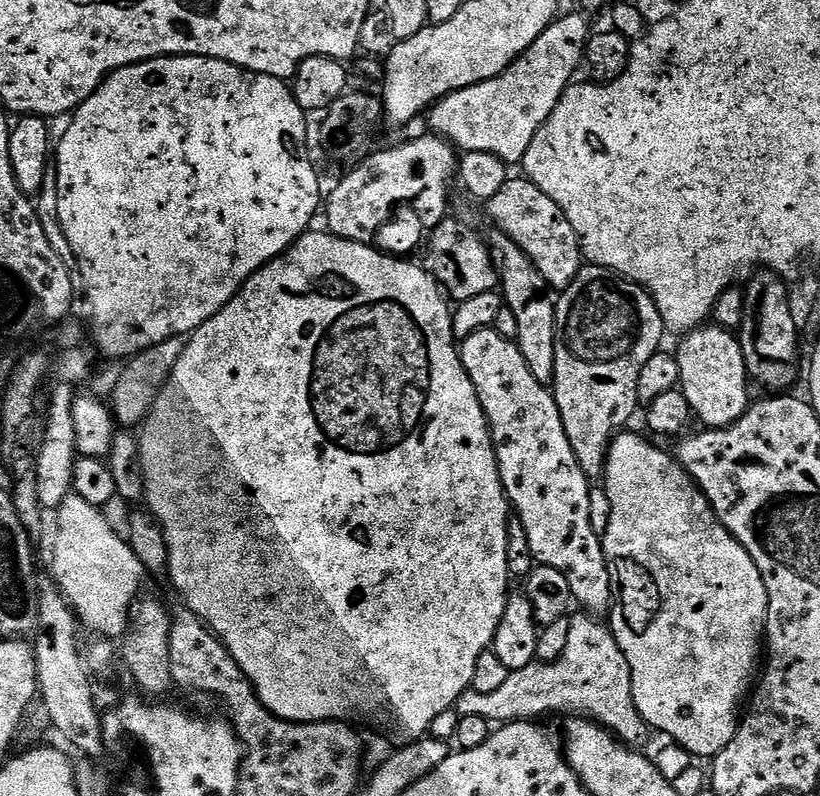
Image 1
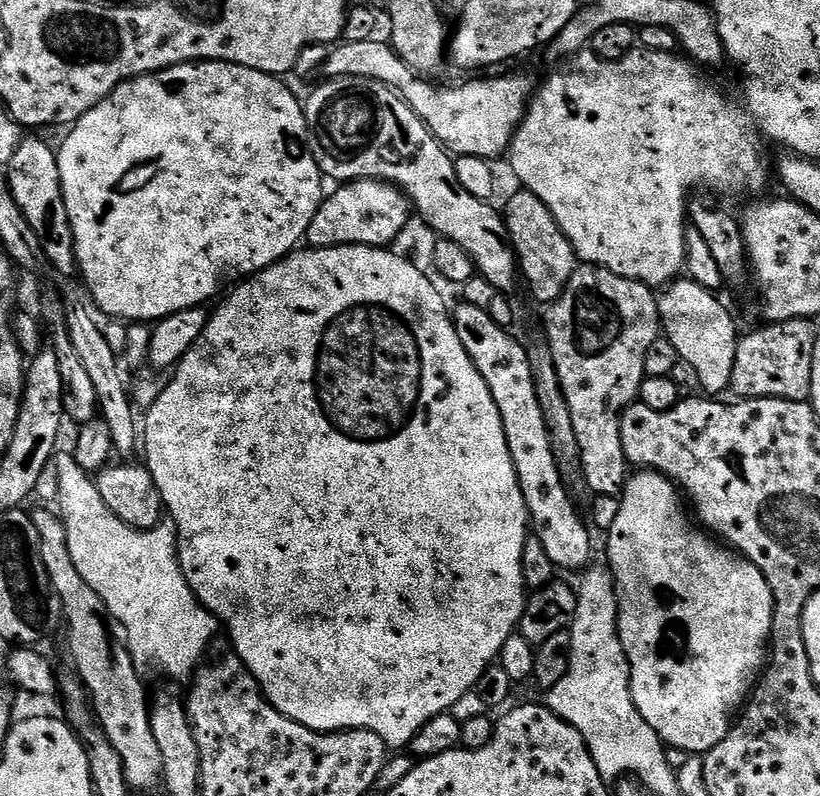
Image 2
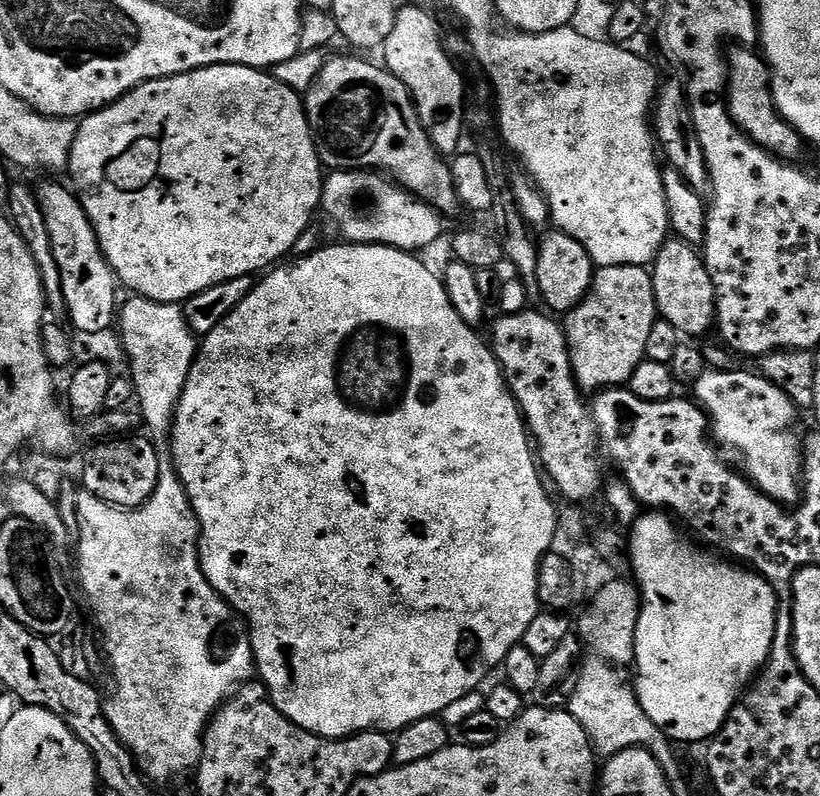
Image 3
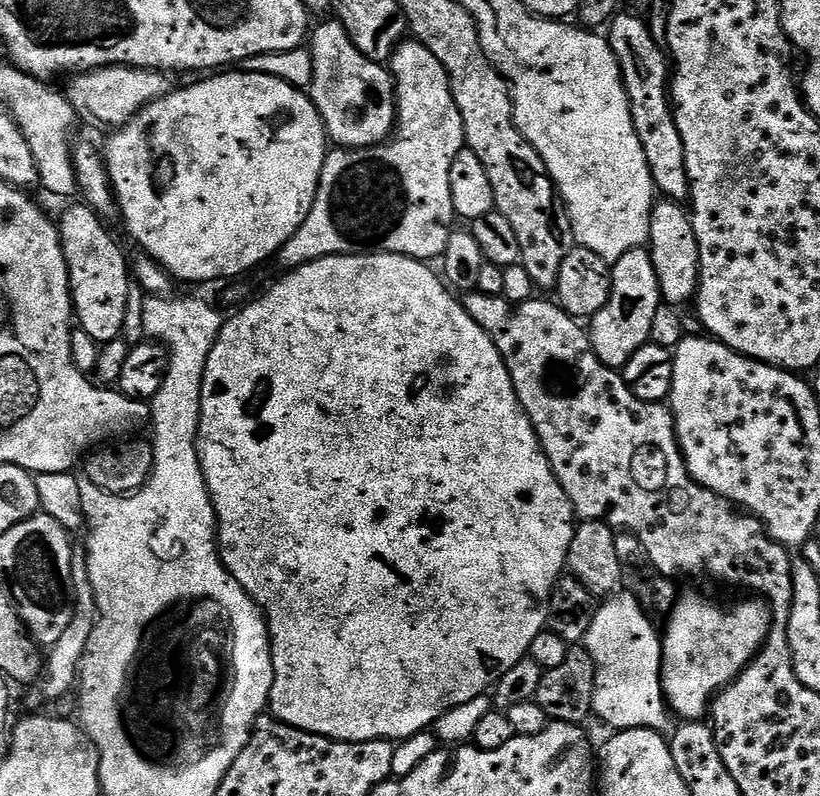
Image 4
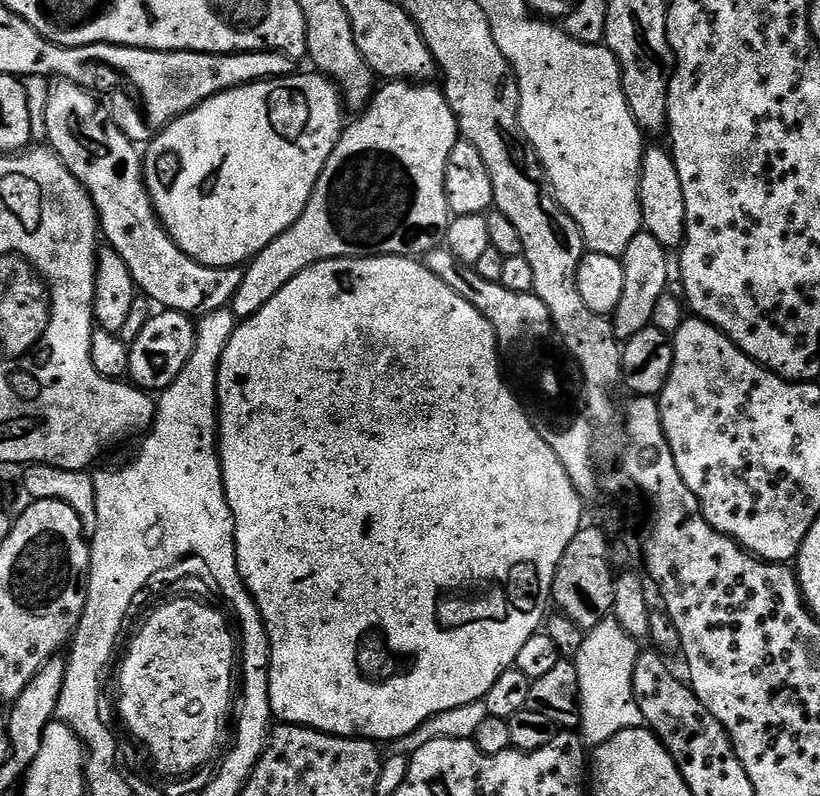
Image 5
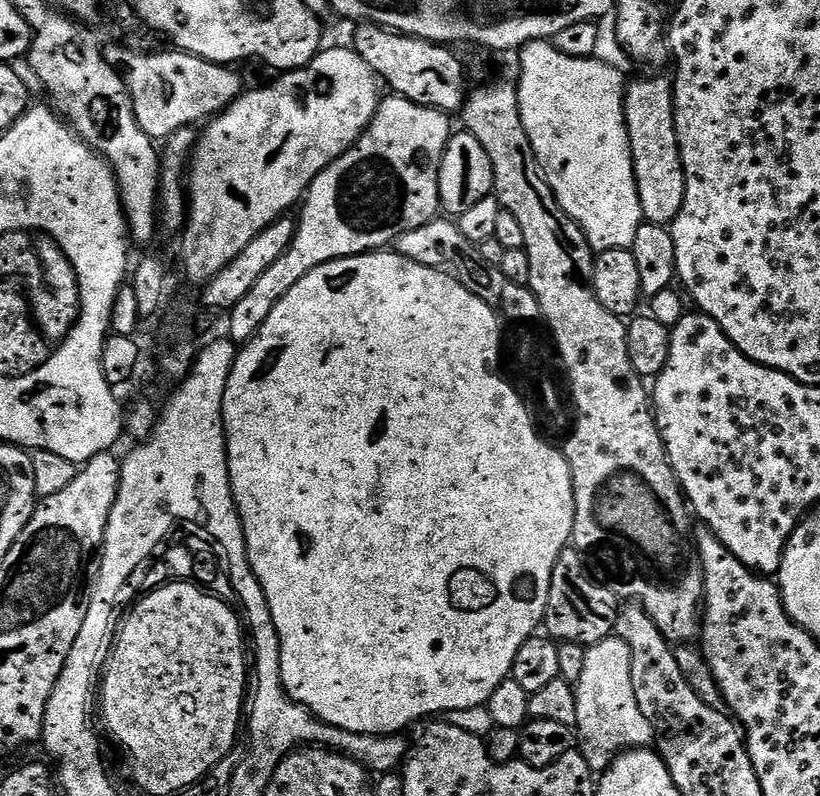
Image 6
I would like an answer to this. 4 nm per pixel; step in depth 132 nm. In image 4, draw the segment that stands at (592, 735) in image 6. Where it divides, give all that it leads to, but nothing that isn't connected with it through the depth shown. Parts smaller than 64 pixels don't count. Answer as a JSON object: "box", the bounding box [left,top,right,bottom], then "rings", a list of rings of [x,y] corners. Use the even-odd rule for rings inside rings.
{"box":[582,591,674,734],"rings":[[[617,591],[609,595],[597,607],[594,622],[590,622],[590,630],[582,642],[588,649],[590,658],[596,663],[596,685],[592,710],[595,719],[609,724],[612,730],[626,728],[649,728],[661,734],[668,734],[674,728],[674,716],[664,699],[664,683],[660,680],[660,667],[664,661],[664,645],[661,633],[656,633],[657,625],[642,610],[638,598],[631,591]]]}

